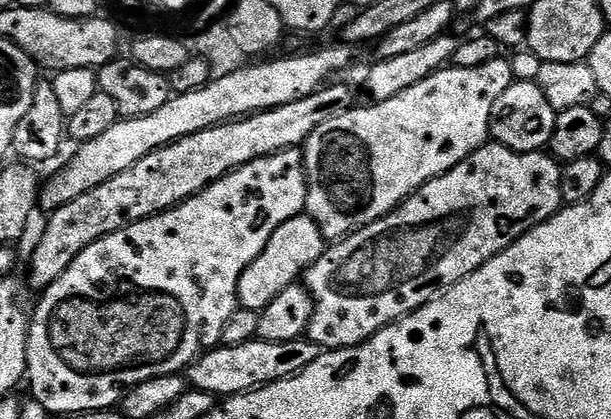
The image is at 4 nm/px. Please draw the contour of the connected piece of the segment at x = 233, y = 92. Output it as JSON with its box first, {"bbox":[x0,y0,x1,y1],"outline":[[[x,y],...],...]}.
{"bbox":[40,44,354,212],"outline":[[[348,44],[336,45],[313,50],[310,54],[289,54],[286,58],[257,60],[254,66],[233,70],[230,74],[218,73],[212,82],[195,92],[173,94],[167,104],[163,104],[163,108],[147,116],[118,117],[117,122],[111,124],[107,132],[103,132],[103,136],[80,143],[76,147],[77,155],[46,186],[44,183],[40,187],[40,209],[45,209],[45,212],[58,210],[63,204],[75,200],[75,196],[83,196],[83,192],[99,188],[99,184],[111,180],[111,176],[127,172],[127,168],[131,168],[131,164],[139,164],[143,156],[151,156],[151,152],[170,146],[172,142],[195,132],[203,132],[212,126],[247,118],[251,114],[260,114],[262,110],[279,108],[303,96],[311,96],[322,86],[332,83],[336,79],[333,77],[343,73],[353,62],[354,47]]]}

